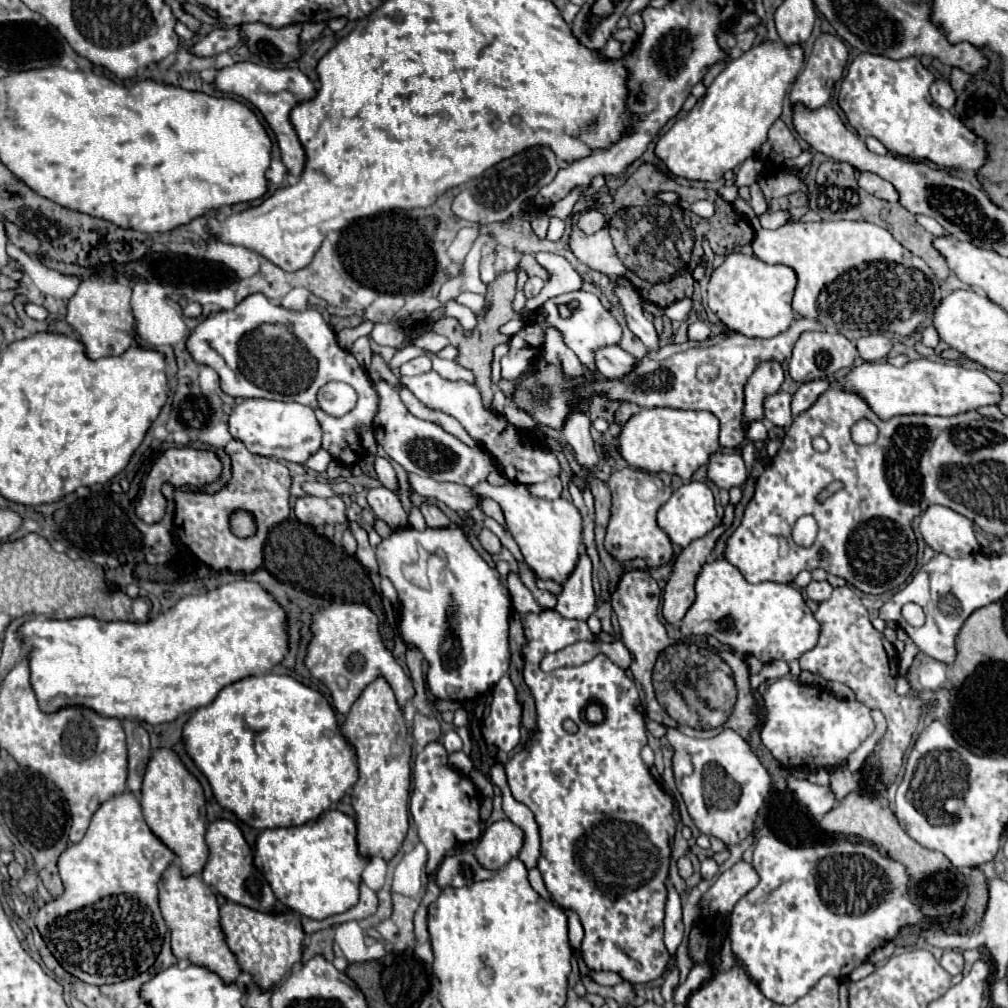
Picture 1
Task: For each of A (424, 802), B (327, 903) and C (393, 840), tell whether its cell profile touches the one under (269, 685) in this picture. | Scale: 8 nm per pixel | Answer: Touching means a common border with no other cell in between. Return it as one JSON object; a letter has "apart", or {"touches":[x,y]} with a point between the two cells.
{"A":"apart","B":{"touches":[297,825]},"C":{"touches":[355,756]}}

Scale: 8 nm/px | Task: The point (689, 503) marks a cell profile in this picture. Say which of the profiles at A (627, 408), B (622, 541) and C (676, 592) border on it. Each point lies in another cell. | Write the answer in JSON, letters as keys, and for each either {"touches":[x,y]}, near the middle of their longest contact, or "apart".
{"A":"apart","B":{"touches":[660,526]},"C":{"touches":[702,536]}}

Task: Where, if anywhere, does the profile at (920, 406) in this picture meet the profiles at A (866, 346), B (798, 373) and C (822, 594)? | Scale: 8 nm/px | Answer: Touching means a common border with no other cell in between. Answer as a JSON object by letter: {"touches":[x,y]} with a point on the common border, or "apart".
{"A":{"touches":[875,361]},"B":{"touches":[841,372]},"C":"apart"}

